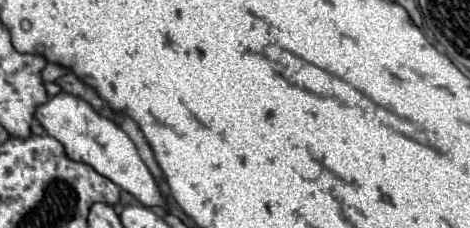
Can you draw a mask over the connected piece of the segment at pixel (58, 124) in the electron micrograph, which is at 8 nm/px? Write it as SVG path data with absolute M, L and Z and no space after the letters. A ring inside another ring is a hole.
M62 91L56 97L52 97L48 103L44 103L36 109L36 119L44 125L48 135L52 135L54 139L58 139L64 145L70 159L92 165L100 175L112 179L120 189L132 193L142 205L146 205L146 207L160 205L166 209L166 203L164 203L148 167L142 163L134 143L130 141L130 137L116 123L112 123L110 119L96 113L84 99Z

